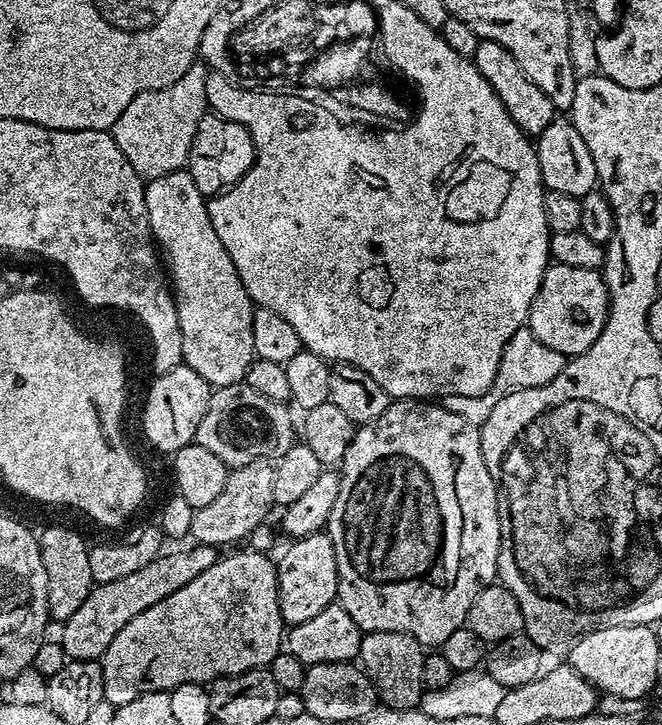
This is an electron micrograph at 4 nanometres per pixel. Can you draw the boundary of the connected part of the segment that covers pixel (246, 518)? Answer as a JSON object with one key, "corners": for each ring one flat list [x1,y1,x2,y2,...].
{"corners":[[255,460,241,468,231,469,226,478,226,486,222,486,218,498,193,511,188,536,198,544,239,545,236,544,239,540,243,541,256,526,269,519,268,511,274,508,273,492,272,464,268,460]]}

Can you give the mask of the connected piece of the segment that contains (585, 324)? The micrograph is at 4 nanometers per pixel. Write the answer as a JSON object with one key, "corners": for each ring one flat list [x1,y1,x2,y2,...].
{"corners":[[549,263,528,306,527,331,532,332,542,346,558,350,565,358,581,356,600,333,608,315,609,301,610,294,605,291,604,279,596,268]]}

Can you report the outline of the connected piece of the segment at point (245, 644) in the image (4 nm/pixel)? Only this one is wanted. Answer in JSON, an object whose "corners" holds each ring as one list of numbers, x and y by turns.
{"corners":[[240,550,229,551,232,552,229,556,221,555,216,564,210,566,210,570,202,570,202,574,198,574,198,578,194,578,194,582,186,582,186,586,182,586,182,590,174,590,174,594,170,594,170,598,150,606,150,610,142,610,142,614,138,614,130,622,126,622,126,626,122,626,122,630,118,630,118,634,113,636,109,642,100,664,104,679,104,699,114,706,119,706,138,698,144,692,168,692,180,684,204,684,224,676,242,675,253,668,263,669,280,653,282,650,282,621,276,594,276,565,271,559,268,561,269,557,263,552,236,551]]}

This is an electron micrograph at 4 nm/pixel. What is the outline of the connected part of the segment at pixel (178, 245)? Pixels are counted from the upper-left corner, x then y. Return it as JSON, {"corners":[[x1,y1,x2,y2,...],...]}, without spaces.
{"corners":[[181,170,165,176,151,177,144,186,144,206,148,230,166,265,170,291,176,302,183,363,188,364,190,370,194,370,194,374,202,374,204,381,213,389,241,383,254,359,252,351,254,305,238,278,238,270,230,254,226,254,222,242,218,242,218,234,214,234,214,226,210,226,205,196,198,190,191,174,187,170]]}

